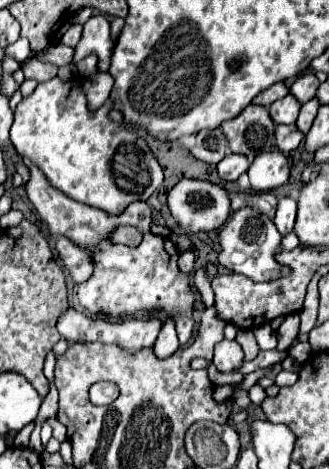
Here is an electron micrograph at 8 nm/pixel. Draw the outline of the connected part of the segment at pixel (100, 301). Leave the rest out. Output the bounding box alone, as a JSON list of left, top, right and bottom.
[24,161,196,343]

